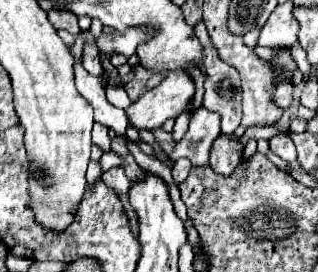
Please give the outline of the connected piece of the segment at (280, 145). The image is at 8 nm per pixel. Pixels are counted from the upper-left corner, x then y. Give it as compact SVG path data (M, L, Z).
M276 136L270 140L270 150L286 162L296 162L296 146L290 136Z

